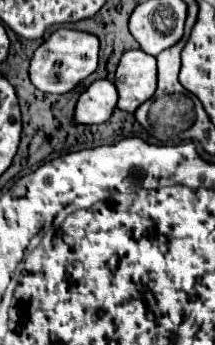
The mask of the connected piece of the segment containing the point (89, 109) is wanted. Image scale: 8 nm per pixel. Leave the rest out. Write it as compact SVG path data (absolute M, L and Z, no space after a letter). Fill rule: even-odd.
M96 80L80 94L74 108L74 122L86 126L106 122L116 108L116 100L114 84L110 80Z

